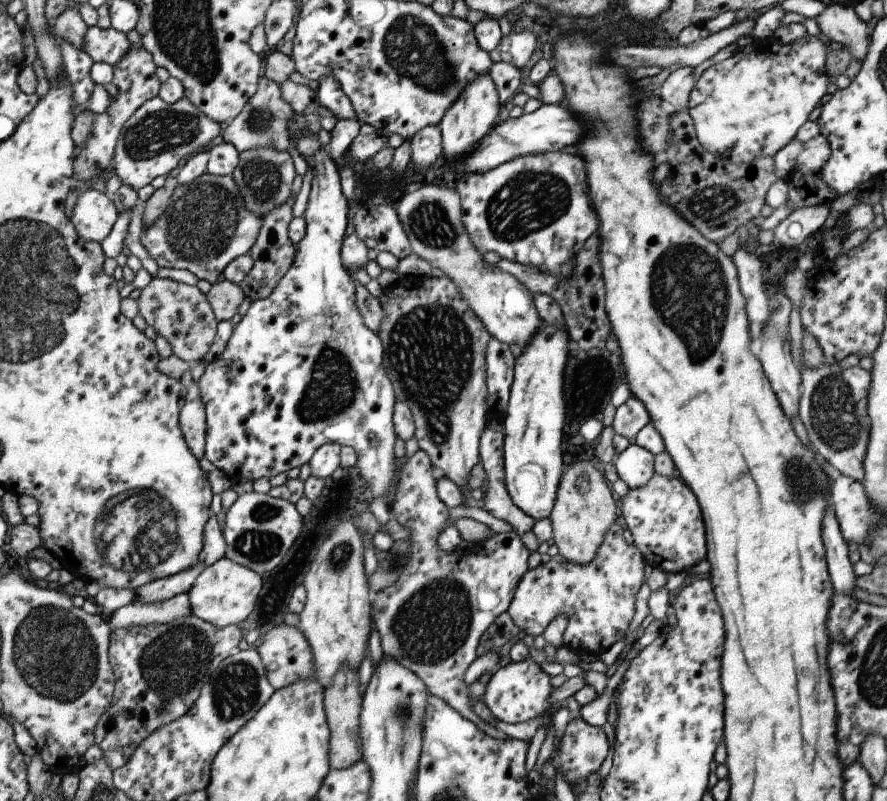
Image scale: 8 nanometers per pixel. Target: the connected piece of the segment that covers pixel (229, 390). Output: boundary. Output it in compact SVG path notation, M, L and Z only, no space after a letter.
M293 112L292 119L288 122L288 135L291 140L295 140L295 150L298 155L306 162L306 168L311 173L309 181L310 191L302 219L305 223L305 232L303 238L296 244L296 253L291 266L285 271L285 274L276 282L275 288L262 299L251 301L249 306L234 326L227 339L224 351L211 362L205 364L204 371L196 382L200 394L201 402L205 410L205 438L204 438L204 457L223 474L228 477L245 478L245 480L254 481L258 478L270 479L279 473L286 473L287 470L295 466L303 466L311 458L313 452L322 444L336 442L341 447L347 445L351 447L356 454L356 466L364 483L371 491L371 494L377 498L387 498L388 510L394 501L394 492L396 484L394 483L394 474L397 469L393 465L393 444L395 444L395 433L392 425L392 412L394 411L394 392L382 367L382 344L379 337L364 325L362 316L354 303L354 284L353 276L345 270L341 262L340 248L344 236L350 230L348 202L340 187L340 178L334 160L329 156L327 149L321 147L317 137L307 129L307 117Z

